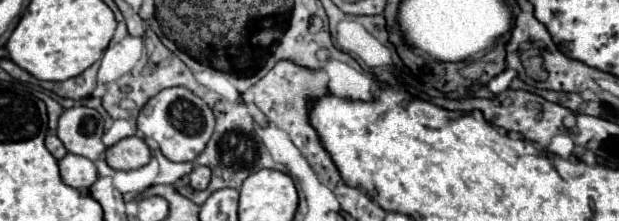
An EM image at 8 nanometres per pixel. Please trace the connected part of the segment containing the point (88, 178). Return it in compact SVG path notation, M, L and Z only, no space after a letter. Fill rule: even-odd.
M68 153L64 159L60 159L60 177L68 187L74 189L88 189L96 179L96 165L80 155Z

